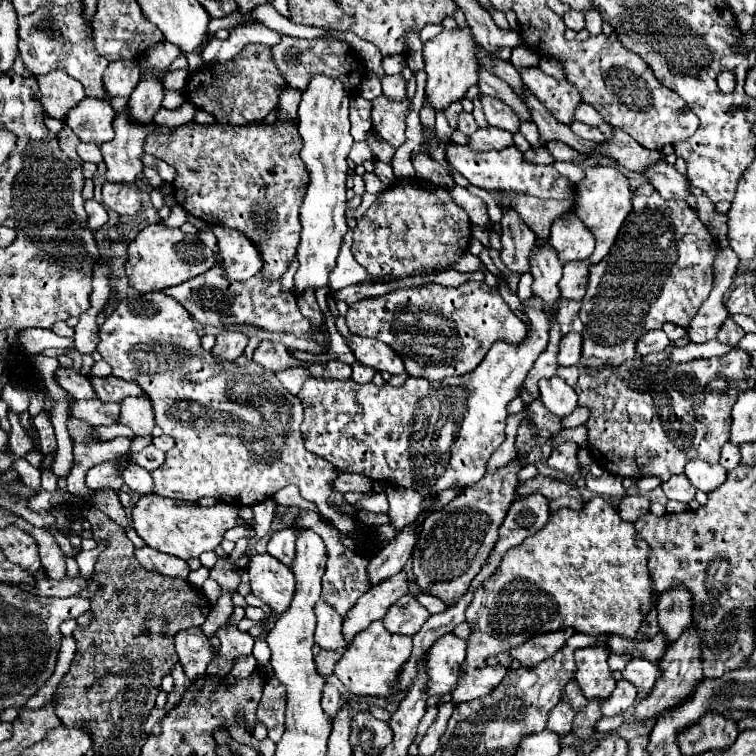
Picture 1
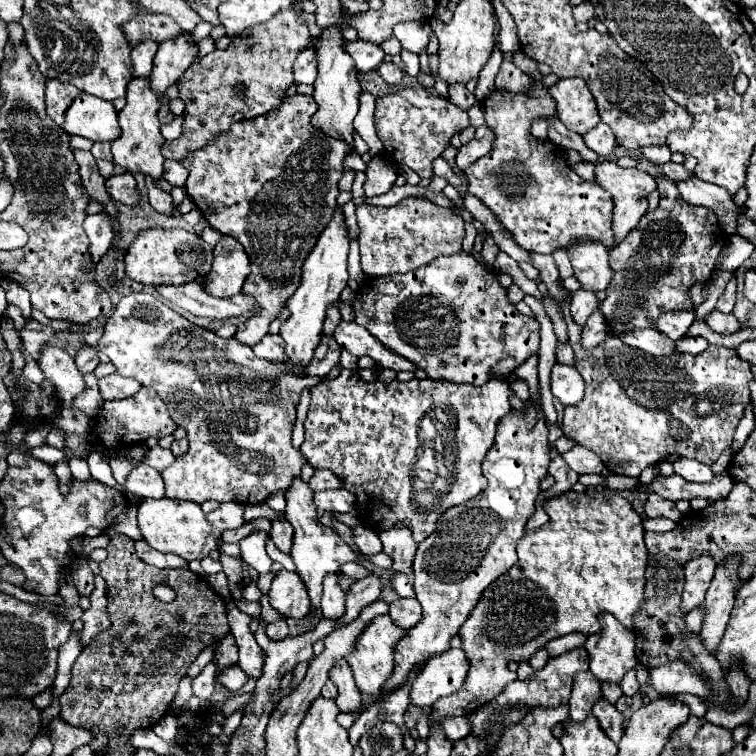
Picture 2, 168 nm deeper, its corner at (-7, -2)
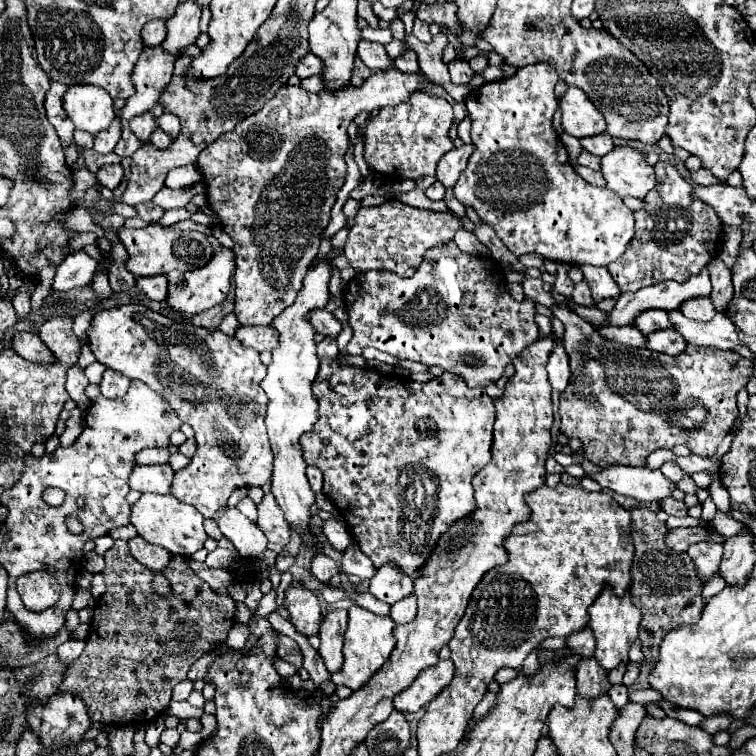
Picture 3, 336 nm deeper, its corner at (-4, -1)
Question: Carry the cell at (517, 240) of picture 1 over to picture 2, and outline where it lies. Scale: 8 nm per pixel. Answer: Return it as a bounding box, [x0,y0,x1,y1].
[531,252,753,478]

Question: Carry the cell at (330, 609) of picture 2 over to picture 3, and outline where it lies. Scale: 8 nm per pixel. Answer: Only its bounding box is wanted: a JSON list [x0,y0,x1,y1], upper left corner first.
[312,555,338,585]

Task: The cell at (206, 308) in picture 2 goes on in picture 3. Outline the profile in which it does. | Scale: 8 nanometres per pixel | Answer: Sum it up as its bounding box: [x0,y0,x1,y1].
[138,275,168,301]

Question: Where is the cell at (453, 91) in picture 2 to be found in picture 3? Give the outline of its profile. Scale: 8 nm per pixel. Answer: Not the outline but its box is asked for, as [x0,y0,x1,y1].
[448,59,474,85]

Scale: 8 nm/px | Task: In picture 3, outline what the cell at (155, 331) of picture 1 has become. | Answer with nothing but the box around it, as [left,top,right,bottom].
[86,303,272,519]

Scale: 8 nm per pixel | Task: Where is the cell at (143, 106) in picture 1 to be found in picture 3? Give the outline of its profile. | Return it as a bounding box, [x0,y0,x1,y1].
[162,1,202,55]

